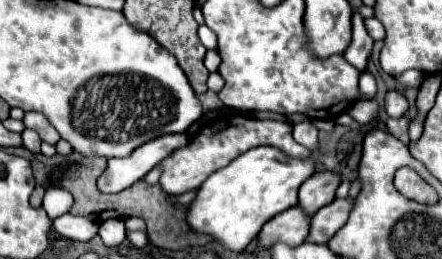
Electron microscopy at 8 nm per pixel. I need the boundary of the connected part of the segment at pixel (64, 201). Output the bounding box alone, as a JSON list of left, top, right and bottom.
[43,187,73,219]

